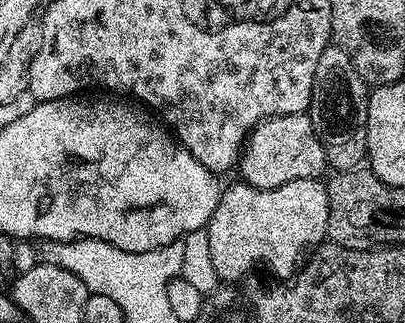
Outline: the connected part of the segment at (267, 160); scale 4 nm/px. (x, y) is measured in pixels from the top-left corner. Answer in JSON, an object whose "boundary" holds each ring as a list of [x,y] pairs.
{"boundary":[[[309,112],[305,113],[293,113],[292,115],[276,115],[275,117],[269,117],[268,120],[262,121],[250,132],[249,137],[246,139],[245,145],[242,146],[240,154],[240,170],[242,169],[241,180],[247,185],[252,187],[260,187],[261,189],[271,189],[272,187],[280,187],[284,183],[292,183],[292,179],[318,179],[323,175],[322,172],[327,172],[328,166],[326,164],[326,152],[322,146],[322,140],[318,137],[318,132],[314,130],[314,124],[310,118]]]}

